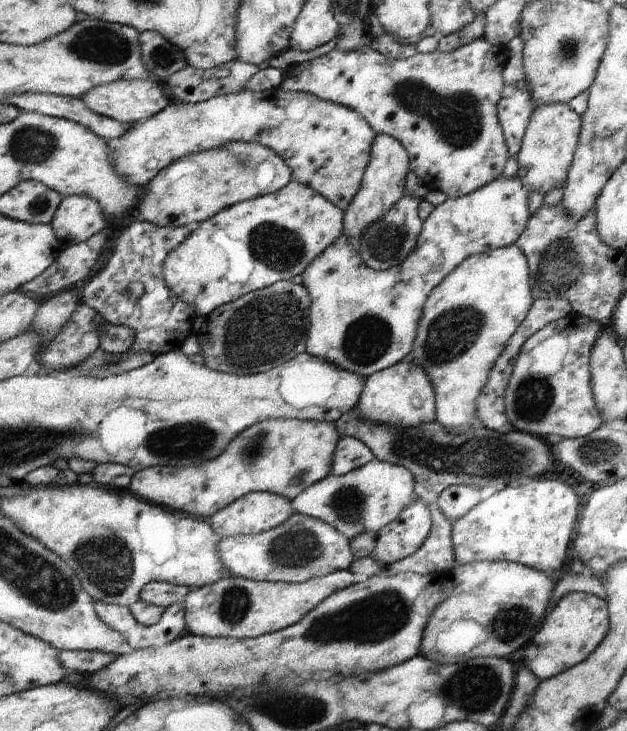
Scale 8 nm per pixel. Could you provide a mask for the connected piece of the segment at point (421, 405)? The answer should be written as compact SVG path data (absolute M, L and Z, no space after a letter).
M406 360L397 362L394 366L384 370L376 371L367 377L355 409L360 420L374 422L374 424L386 424L386 426L398 426L398 428L420 426L420 424L436 420L432 382L426 376L422 366L416 366L414 362L406 362Z

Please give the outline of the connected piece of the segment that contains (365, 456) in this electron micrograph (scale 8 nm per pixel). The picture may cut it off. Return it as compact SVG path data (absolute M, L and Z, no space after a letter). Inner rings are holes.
M344 437L336 444L330 475L343 475L375 459L370 448L354 437Z

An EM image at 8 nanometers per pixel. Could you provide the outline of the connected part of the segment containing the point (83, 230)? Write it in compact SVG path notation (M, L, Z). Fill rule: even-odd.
M90 196L63 197L54 213L52 230L60 244L77 245L105 230L109 225L100 204Z

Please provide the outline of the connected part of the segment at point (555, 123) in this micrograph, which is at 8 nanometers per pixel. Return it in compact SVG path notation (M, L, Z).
M566 103L544 104L533 110L516 158L517 177L529 193L539 192L545 196L554 189L563 188L568 169L574 160L581 124L581 115L576 114Z

